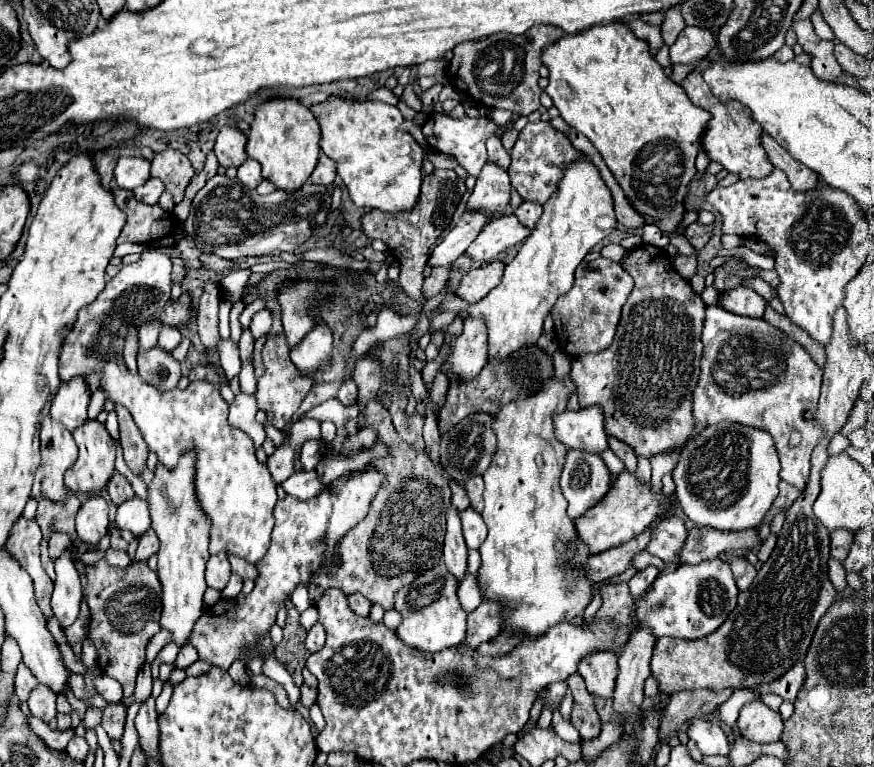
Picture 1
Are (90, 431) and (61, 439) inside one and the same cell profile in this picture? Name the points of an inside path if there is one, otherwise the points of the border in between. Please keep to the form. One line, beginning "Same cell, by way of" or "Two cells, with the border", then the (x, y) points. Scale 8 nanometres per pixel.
Two cells, with the border (68, 493), (64, 485), (64, 475), (68, 467), (75, 463), (76, 455), (78, 455), (78, 448), (72, 433)

